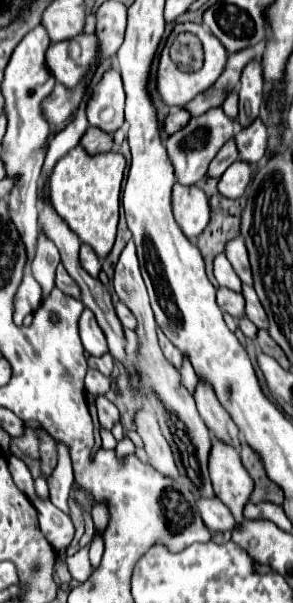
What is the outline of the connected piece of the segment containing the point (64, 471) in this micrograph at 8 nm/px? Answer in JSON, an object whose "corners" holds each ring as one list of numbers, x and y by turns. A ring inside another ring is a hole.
{"corners":[[56,443,57,456,59,463,55,467,55,471,49,475,47,483,49,483,49,499,51,503,61,509,63,513,69,515,69,491,73,485,73,467,71,467,71,459,69,459,69,451,63,443]]}

